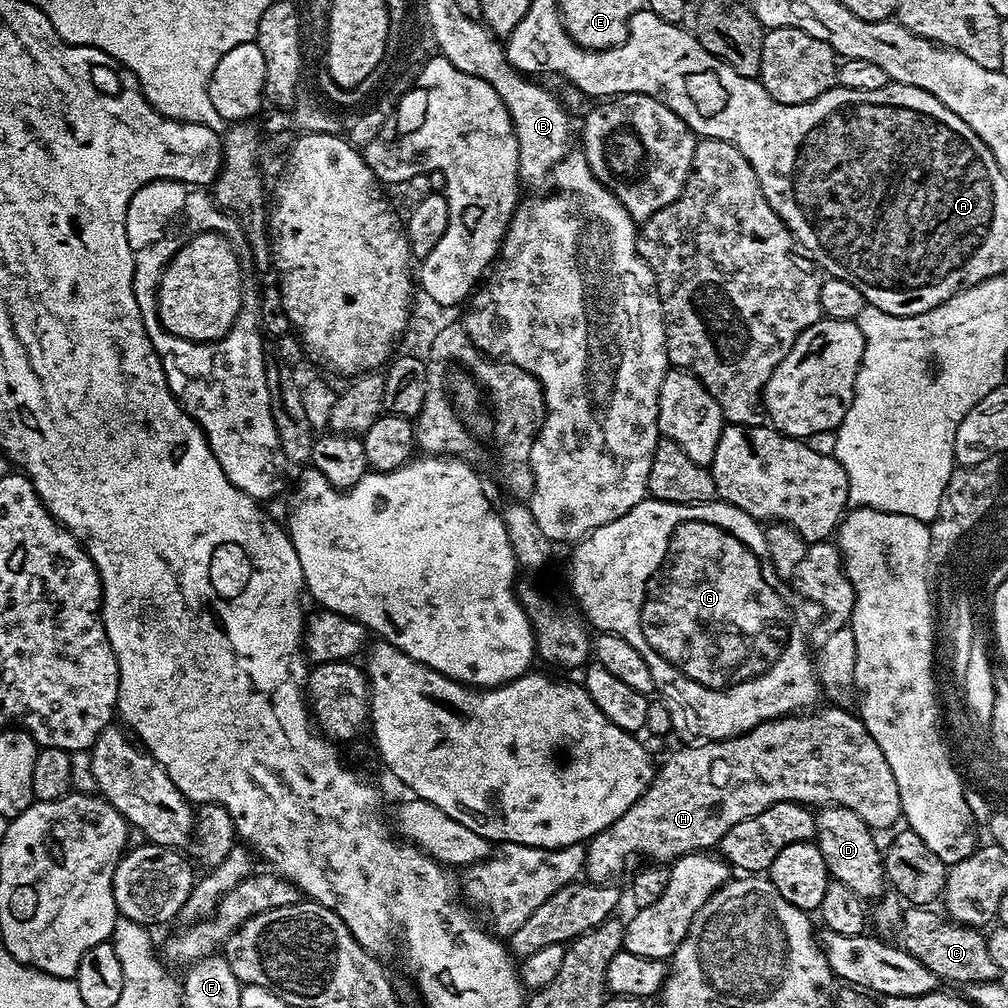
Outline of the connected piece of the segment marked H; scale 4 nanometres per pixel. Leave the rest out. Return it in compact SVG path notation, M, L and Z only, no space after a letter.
M827 706L821 712L817 710L808 710L803 714L793 714L790 716L780 716L777 720L767 720L758 726L754 726L748 732L743 732L741 736L731 736L728 740L710 740L707 742L697 743L697 748L680 748L664 765L655 769L652 777L652 785L647 788L638 798L638 802L634 802L634 806L630 806L630 810L626 810L626 814L622 814L622 818L612 821L612 825L606 830L602 830L596 836L591 837L587 841L584 850L584 869L583 875L587 877L593 884L610 884L624 872L624 867L631 862L635 856L645 856L648 862L675 862L681 856L690 856L694 852L704 852L712 850L720 843L720 839L726 834L726 830L730 830L730 826L738 826L738 822L742 822L742 818L750 818L754 814L762 814L762 810L766 810L770 806L774 806L778 802L794 802L805 806L827 806L836 804L839 808L849 808L858 814L858 818L862 818L873 830L879 828L888 828L897 819L901 819L900 811L900 795L898 794L898 782L894 782L894 774L890 771L890 762L886 762L886 754L882 754L882 750L878 750L878 742L874 742L874 738L870 738L870 734L866 730L866 726L861 722L859 715L848 713L849 709L844 706Z

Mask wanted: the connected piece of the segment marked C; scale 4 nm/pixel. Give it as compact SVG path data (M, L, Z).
M908 906L903 909L903 923L898 934L904 938L902 941L904 951L910 953L914 958L918 958L918 962L922 962L922 966L926 966L926 970L930 970L930 974L934 974L937 981L943 983L945 980L948 984L967 986L999 981L1002 974L998 970L994 958L990 958L987 935L979 928L968 928L965 924L953 924L942 918L939 911L937 911L938 913L932 911L936 910L928 906Z

